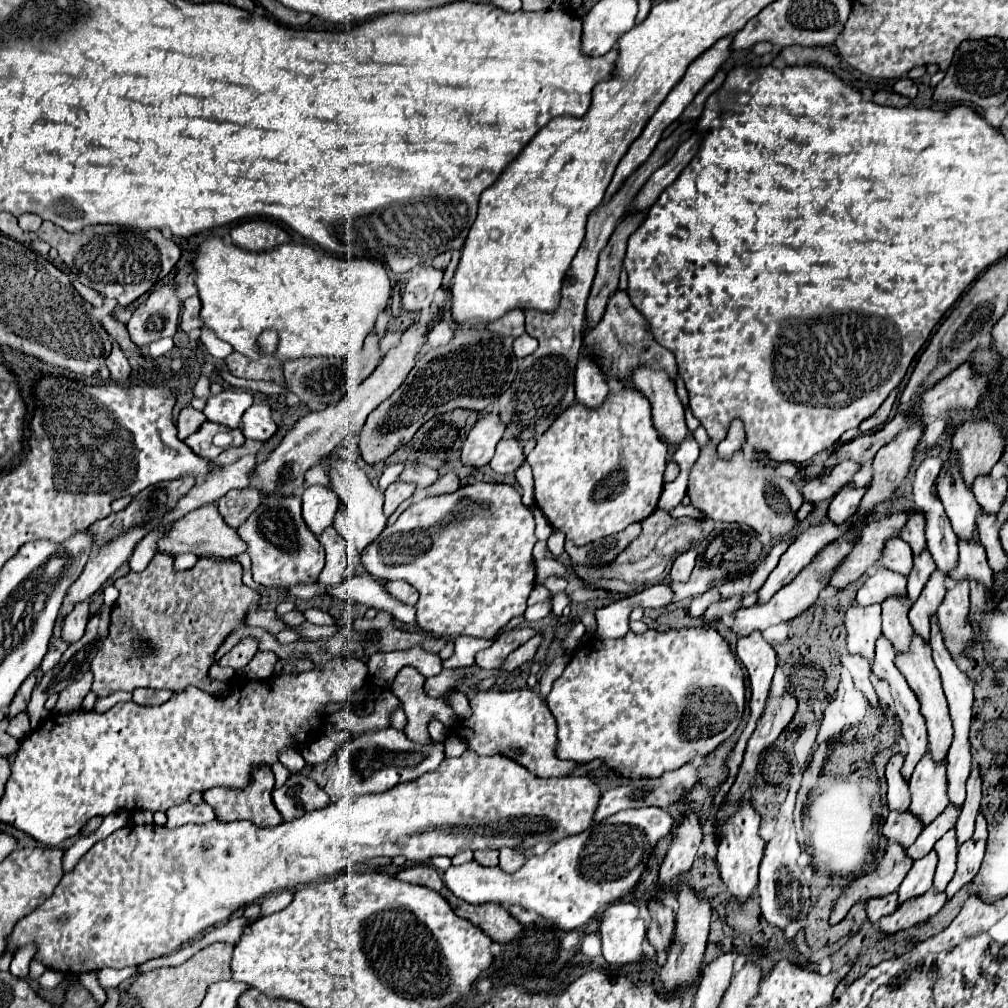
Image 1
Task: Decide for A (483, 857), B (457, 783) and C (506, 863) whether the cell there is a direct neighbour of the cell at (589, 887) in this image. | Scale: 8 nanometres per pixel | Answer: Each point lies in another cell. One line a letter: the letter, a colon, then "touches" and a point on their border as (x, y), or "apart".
A: touches (484, 865)
B: touches (574, 834)
C: touches (516, 870)

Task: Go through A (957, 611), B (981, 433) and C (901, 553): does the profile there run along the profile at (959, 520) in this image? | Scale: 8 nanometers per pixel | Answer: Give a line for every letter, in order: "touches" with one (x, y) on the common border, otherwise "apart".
A: apart
B: touches (960, 474)
C: apart

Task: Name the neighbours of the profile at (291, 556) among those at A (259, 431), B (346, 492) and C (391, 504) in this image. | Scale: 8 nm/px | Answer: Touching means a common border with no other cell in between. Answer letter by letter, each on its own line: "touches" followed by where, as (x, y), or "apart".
A: apart
B: apart
C: apart

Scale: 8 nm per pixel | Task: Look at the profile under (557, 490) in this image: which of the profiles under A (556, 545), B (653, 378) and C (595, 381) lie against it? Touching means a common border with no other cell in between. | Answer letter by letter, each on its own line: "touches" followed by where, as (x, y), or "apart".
A: touches (561, 532)
B: touches (650, 413)
C: touches (594, 408)

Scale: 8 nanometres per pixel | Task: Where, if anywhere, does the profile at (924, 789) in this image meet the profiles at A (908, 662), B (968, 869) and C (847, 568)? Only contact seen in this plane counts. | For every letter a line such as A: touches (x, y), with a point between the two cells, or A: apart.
A: touches (934, 759)
B: apart
C: apart

